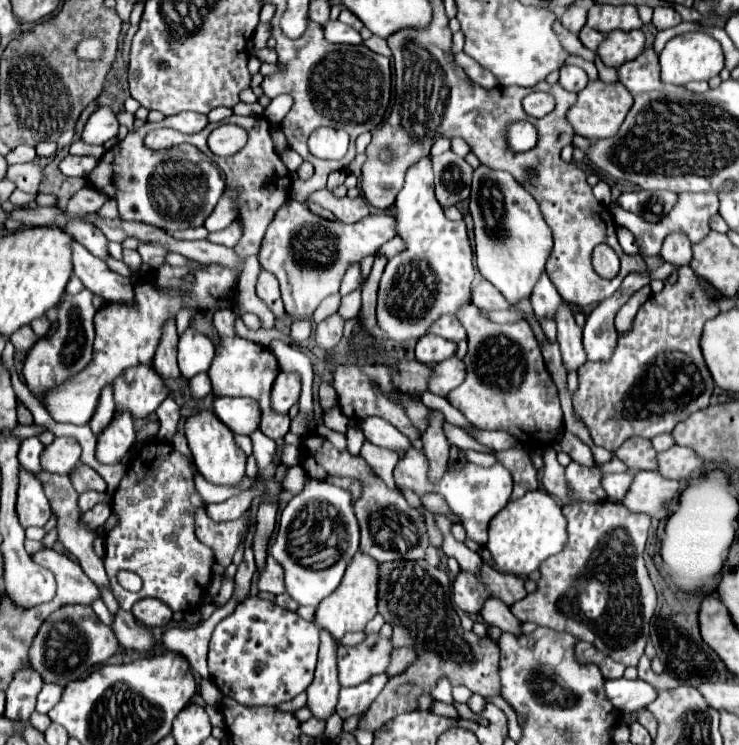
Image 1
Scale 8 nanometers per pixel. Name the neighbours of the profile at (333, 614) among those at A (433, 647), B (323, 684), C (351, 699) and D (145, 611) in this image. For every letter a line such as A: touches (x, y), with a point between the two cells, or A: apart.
A: touches (377, 587)
B: touches (330, 635)
C: apart
D: apart

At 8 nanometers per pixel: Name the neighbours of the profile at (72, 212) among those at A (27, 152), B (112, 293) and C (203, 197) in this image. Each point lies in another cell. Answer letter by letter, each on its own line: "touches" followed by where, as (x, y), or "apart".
A: apart
B: touches (88, 250)
C: touches (98, 190)

